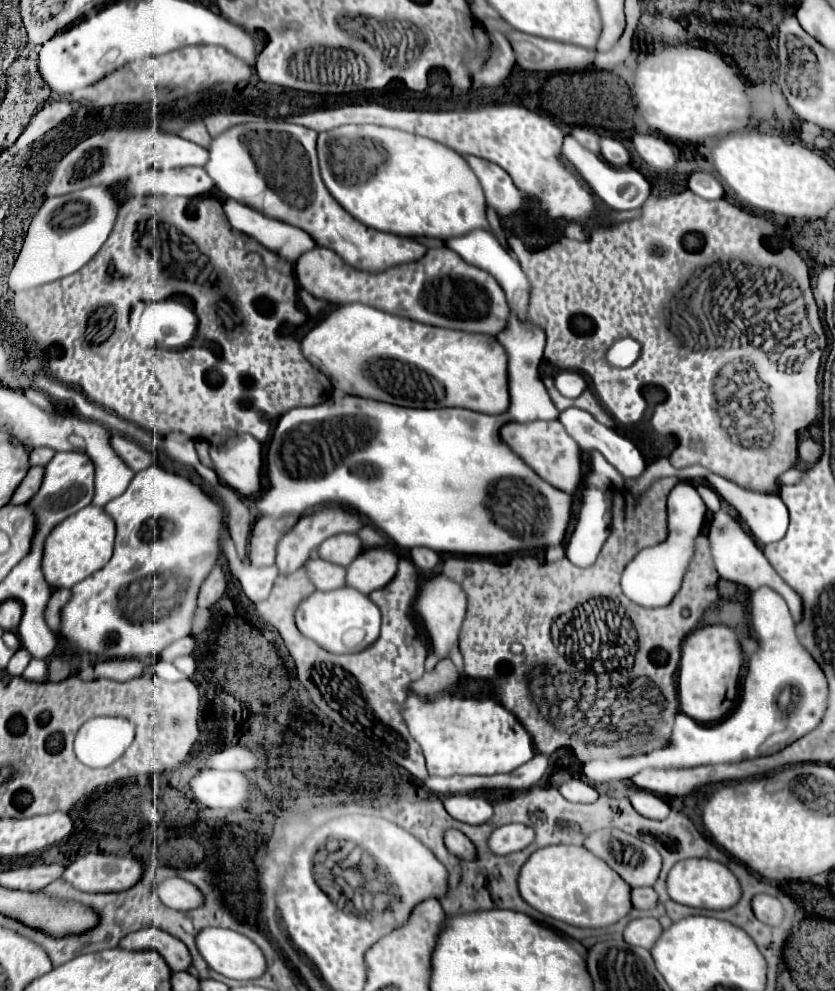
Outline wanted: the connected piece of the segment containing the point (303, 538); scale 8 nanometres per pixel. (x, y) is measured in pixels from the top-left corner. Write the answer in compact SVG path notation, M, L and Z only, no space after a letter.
M325 505L325 507L315 509L309 515L303 515L301 521L297 523L297 527L293 527L277 545L277 563L275 565L279 569L279 575L289 575L289 573L297 571L309 559L311 549L321 545L327 537L333 537L339 533L357 533L361 527L363 527L363 519L359 513L347 511L337 505Z

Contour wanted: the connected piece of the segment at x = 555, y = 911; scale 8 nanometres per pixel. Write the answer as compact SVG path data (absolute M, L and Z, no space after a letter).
M551 845L535 851L519 873L519 891L539 913L575 927L609 927L627 917L633 909L631 887L585 847Z

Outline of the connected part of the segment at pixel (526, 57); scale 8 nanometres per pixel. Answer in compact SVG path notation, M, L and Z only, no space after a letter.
M513 31L509 35L517 53L517 63L525 71L577 71L593 67L595 49L585 49L569 43L549 41L527 33Z

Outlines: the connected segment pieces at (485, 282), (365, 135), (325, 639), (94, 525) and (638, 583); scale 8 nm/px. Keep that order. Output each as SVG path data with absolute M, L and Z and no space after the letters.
M315 247L299 257L295 263L295 275L299 285L317 299L325 299L335 305L359 301L385 313L435 327L497 335L509 317L509 307L499 283L487 271L465 263L449 247L429 249L423 259L383 273L359 271L347 265L337 253L325 247Z
M343 125L325 133L319 133L317 139L319 151L319 167L321 177L329 189L329 193L345 207L355 219L365 223L367 227L407 237L435 237L435 239L451 239L459 235L467 235L475 229L487 229L487 205L479 179L465 163L463 155L457 151L413 133L403 133L399 129L379 127L379 125Z
M341 587L335 591L315 591L297 609L299 631L313 639L319 647L329 653L359 653L379 637L379 609L363 593L353 587Z
M89 505L83 511L77 511L75 515L67 517L47 537L47 551L43 555L43 573L47 583L51 587L71 589L75 583L103 569L113 555L113 541L115 541L115 523L101 507Z
M681 481L671 489L667 503L667 531L669 531L667 539L655 547L639 551L622 573L622 591L633 603L651 609L651 607L667 607L675 599L687 573L689 561L695 553L695 539L701 535L705 515L707 507L691 483Z

